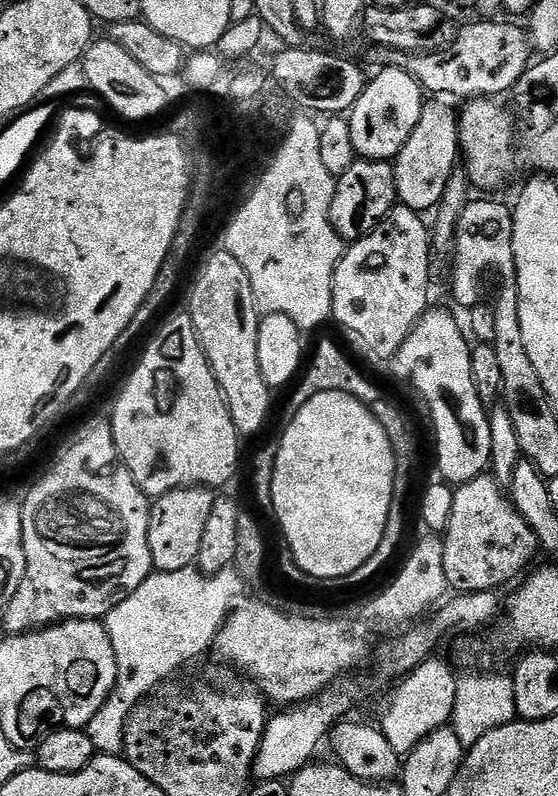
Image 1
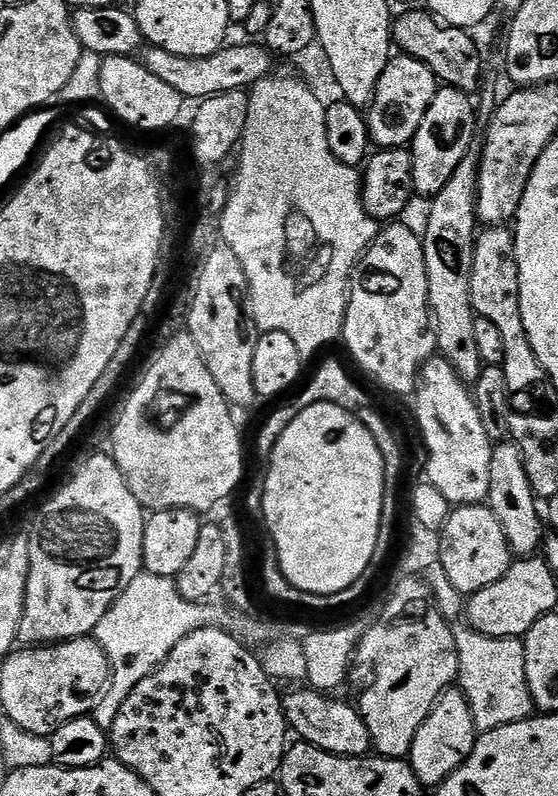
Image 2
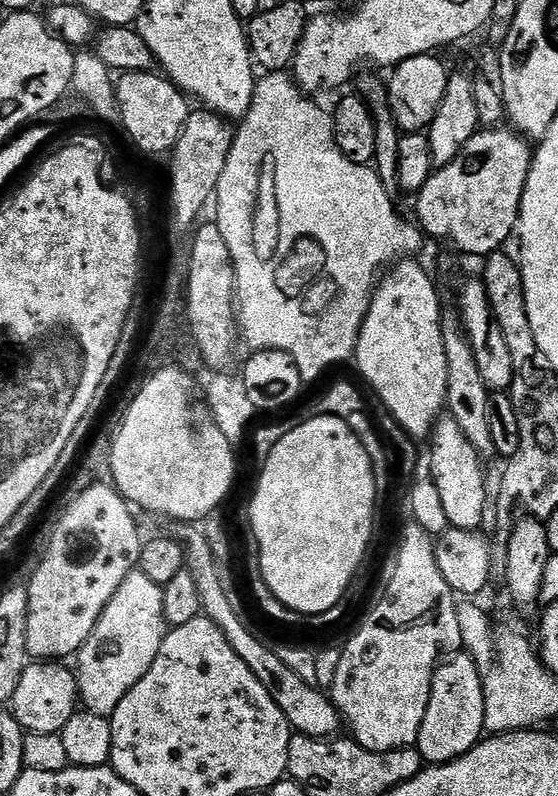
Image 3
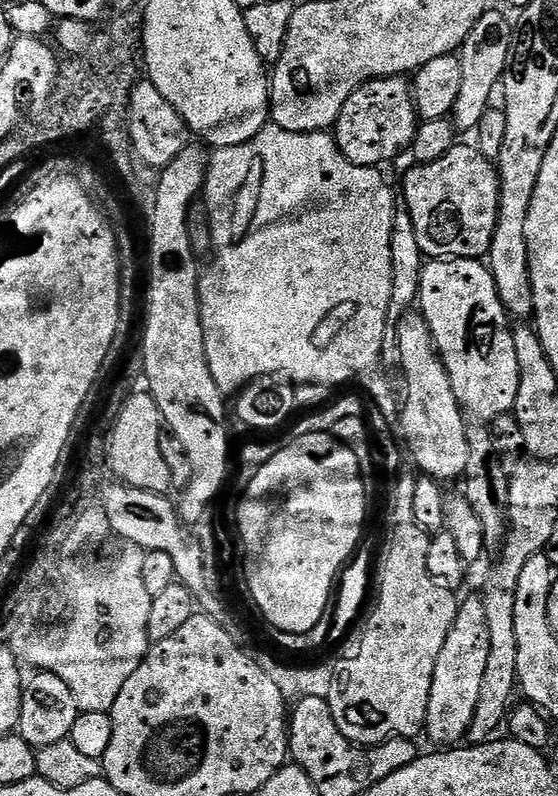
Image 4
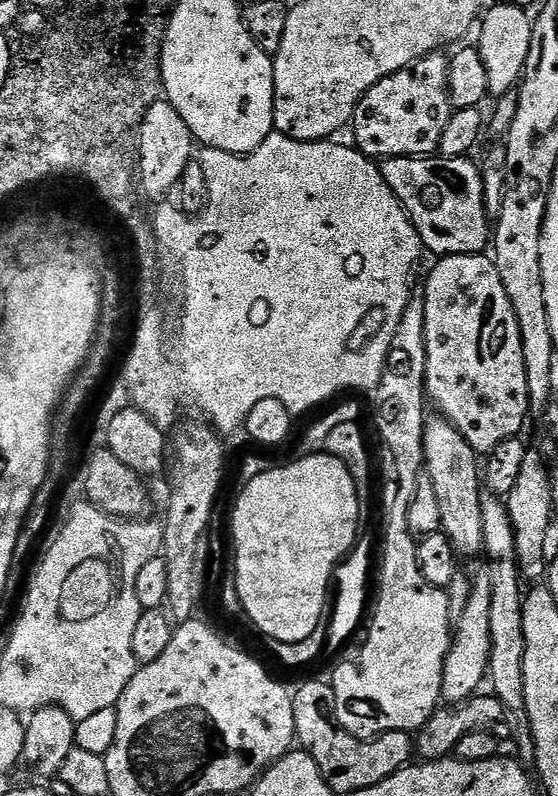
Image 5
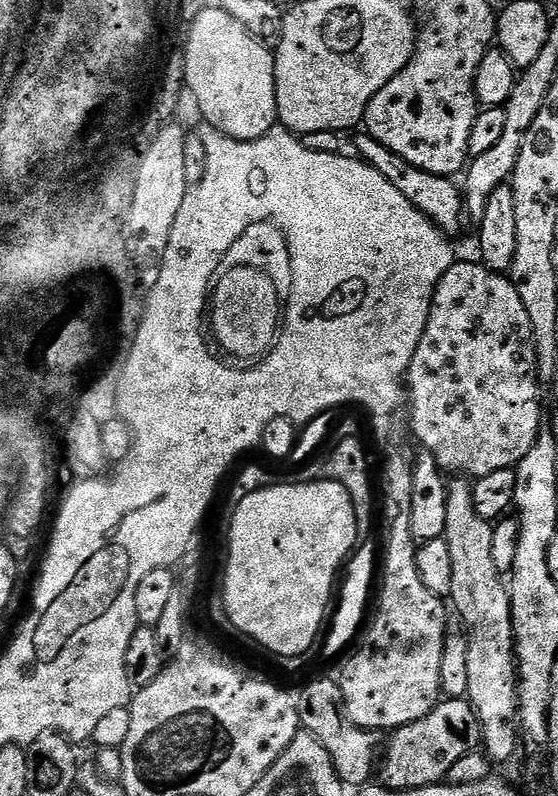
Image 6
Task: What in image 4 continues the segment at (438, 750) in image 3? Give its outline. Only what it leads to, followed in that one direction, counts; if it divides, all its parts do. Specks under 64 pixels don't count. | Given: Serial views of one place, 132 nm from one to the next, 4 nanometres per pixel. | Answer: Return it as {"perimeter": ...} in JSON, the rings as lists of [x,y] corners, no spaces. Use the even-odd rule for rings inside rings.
{"perimeter":[[[479,595],[470,596],[459,603],[454,625],[435,662],[424,731],[436,743],[433,745],[446,748],[461,743],[467,737],[489,656],[490,630],[487,629],[485,604]]]}

